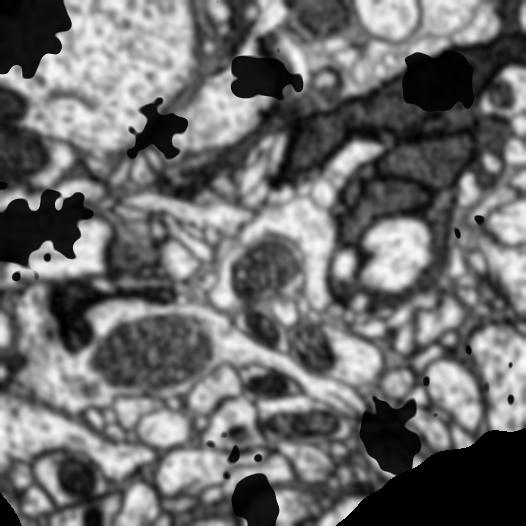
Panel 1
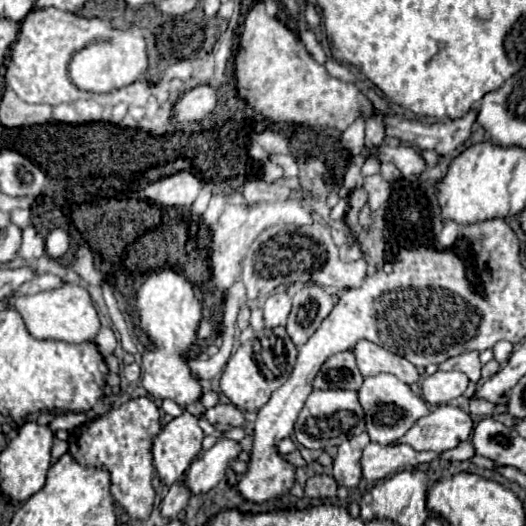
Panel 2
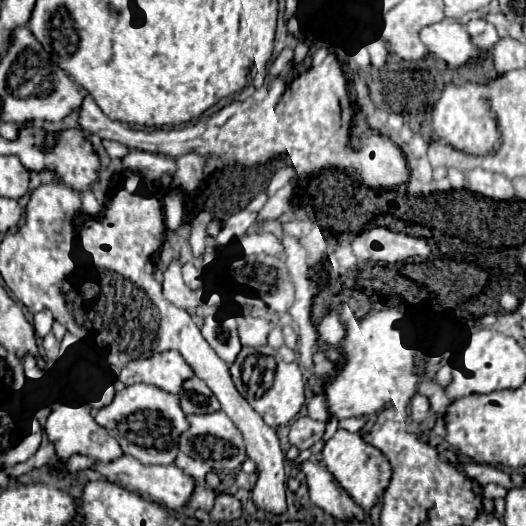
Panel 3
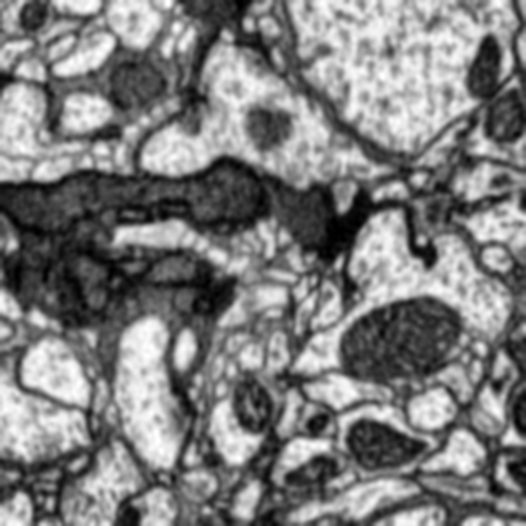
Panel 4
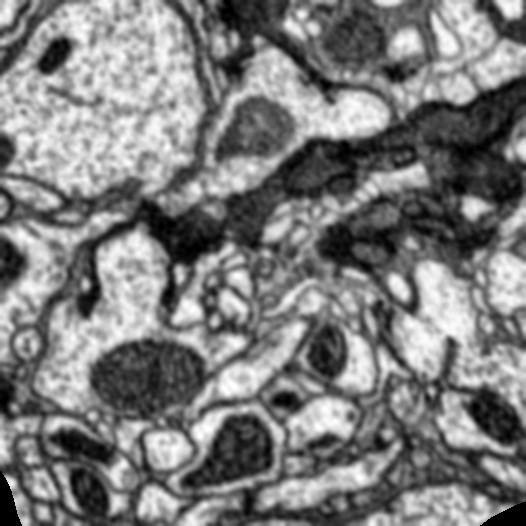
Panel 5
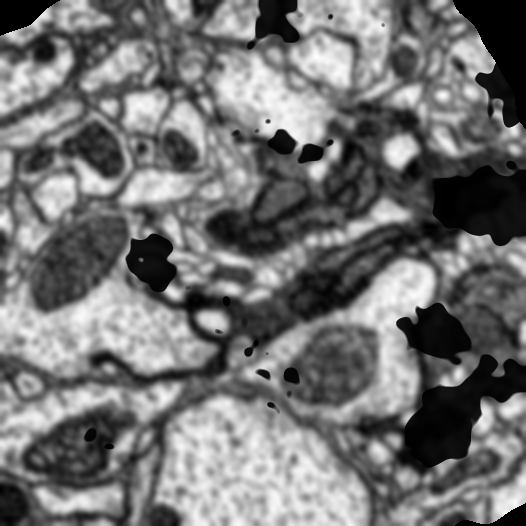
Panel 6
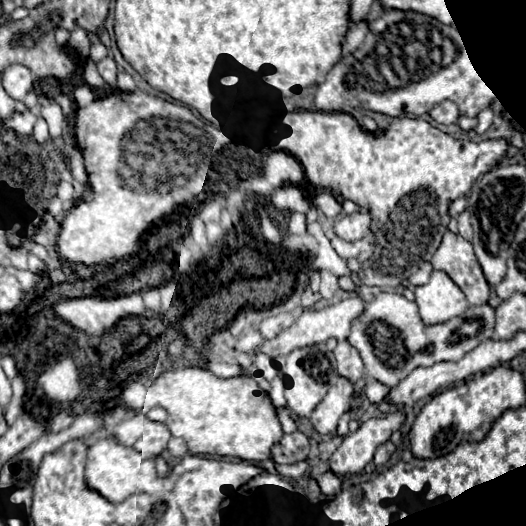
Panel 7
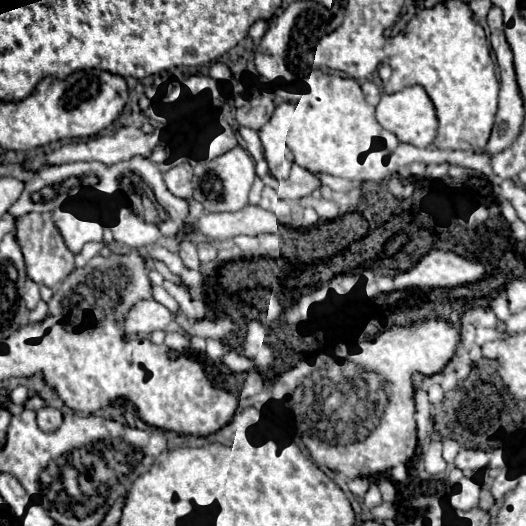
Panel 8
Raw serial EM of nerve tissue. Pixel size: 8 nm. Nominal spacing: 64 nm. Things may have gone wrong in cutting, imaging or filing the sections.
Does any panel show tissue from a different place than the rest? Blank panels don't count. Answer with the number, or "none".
none

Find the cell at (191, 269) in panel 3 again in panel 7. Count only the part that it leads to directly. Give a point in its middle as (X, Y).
(329, 285)

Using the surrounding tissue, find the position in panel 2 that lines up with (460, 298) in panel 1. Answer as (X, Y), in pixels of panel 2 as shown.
(141, 375)

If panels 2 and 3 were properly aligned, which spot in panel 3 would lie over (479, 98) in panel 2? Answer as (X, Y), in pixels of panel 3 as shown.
(96, 91)

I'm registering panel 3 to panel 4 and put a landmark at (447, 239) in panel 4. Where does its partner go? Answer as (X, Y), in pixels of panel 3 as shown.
(57, 195)

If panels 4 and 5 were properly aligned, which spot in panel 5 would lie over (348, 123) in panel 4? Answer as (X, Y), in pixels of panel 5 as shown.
(180, 163)

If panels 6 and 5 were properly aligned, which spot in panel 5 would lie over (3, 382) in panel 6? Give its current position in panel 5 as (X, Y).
(15, 361)

